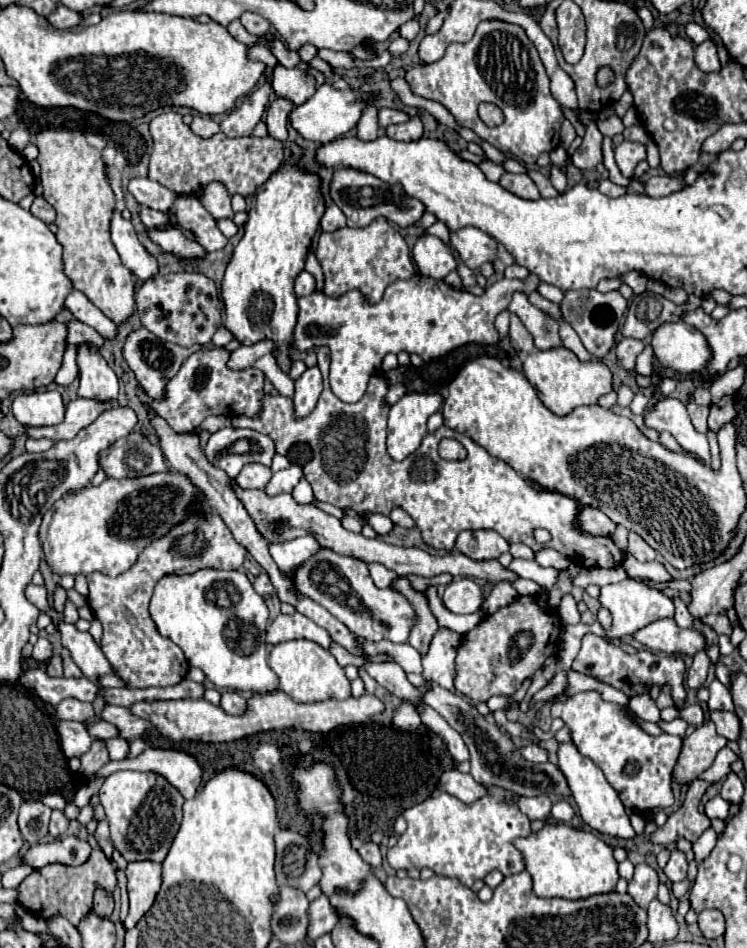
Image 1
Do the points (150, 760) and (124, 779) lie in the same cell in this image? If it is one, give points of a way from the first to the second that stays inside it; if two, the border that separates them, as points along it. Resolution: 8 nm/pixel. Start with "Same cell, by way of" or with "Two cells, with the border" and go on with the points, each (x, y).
Two cells, with the border (106, 777), (119, 770), (156, 772), (164, 776), (175, 786), (185, 800)

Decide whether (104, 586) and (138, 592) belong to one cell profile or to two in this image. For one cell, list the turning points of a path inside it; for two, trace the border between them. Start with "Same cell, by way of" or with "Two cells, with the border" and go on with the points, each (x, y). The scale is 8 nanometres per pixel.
Same cell, by way of (120, 592)

